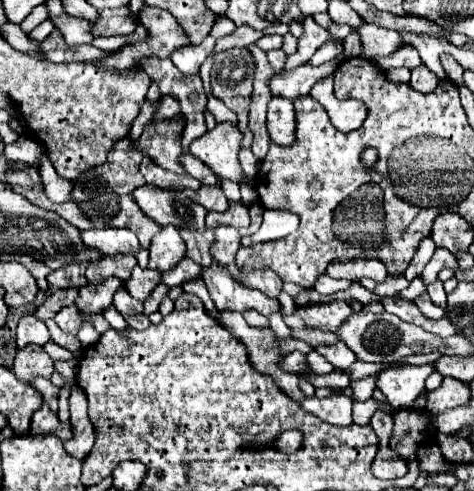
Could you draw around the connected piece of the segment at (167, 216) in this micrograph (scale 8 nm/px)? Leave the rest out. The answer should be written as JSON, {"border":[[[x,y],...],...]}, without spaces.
{"border":[[[143,185],[143,187],[137,187],[135,191],[133,191],[133,199],[135,199],[135,203],[139,205],[139,209],[147,215],[147,217],[151,217],[153,221],[157,221],[159,225],[175,225],[177,229],[183,229],[183,227],[187,227],[187,229],[199,229],[199,231],[205,231],[207,227],[205,227],[205,209],[201,207],[201,205],[197,205],[197,203],[193,203],[183,191],[179,191],[179,189],[161,189],[161,187],[157,187],[157,185]]]}

